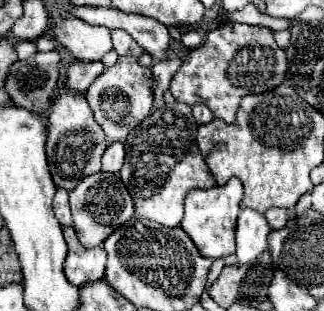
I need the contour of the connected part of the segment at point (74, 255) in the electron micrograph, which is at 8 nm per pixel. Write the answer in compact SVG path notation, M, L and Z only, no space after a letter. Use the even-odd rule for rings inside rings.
M64 228L64 238L68 244L68 256L64 262L64 272L68 282L74 286L84 286L88 282L102 280L106 274L106 252L104 248L86 250L72 228Z

